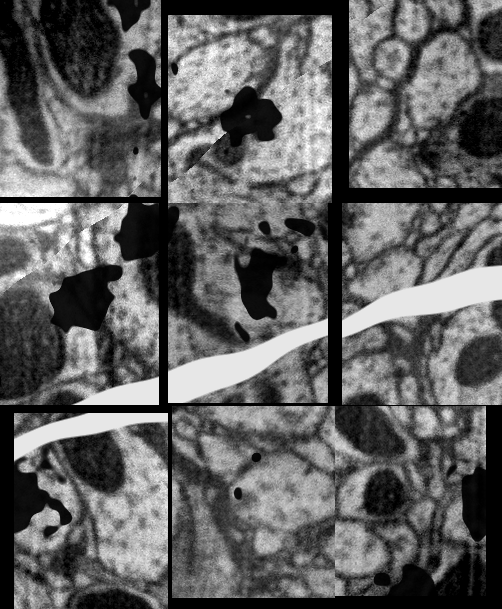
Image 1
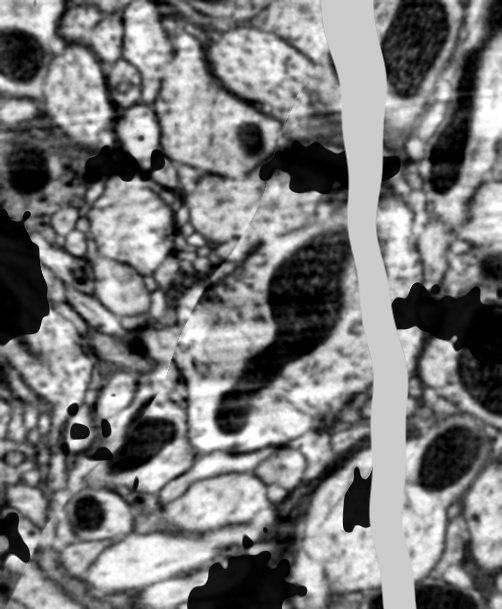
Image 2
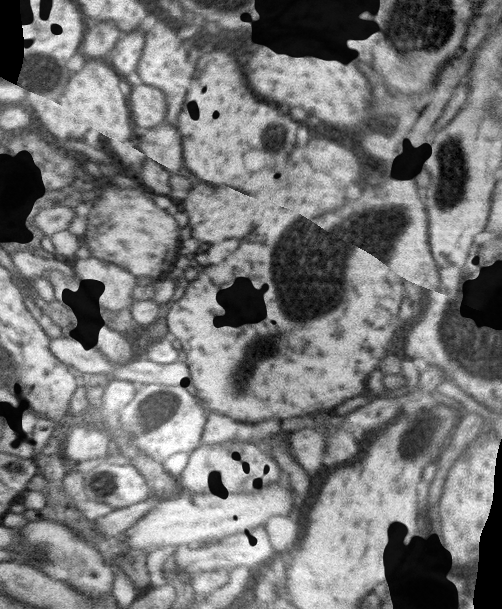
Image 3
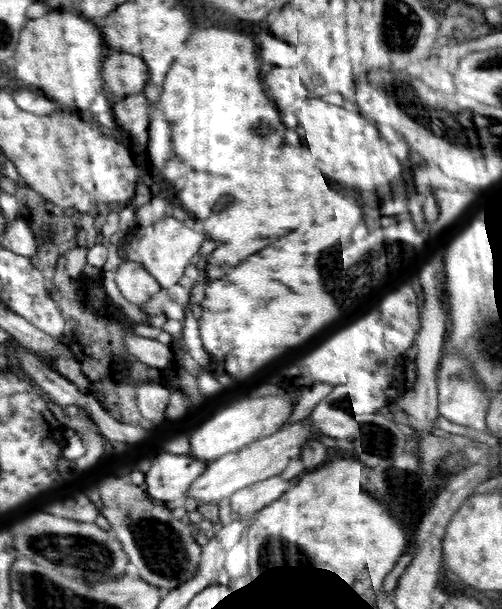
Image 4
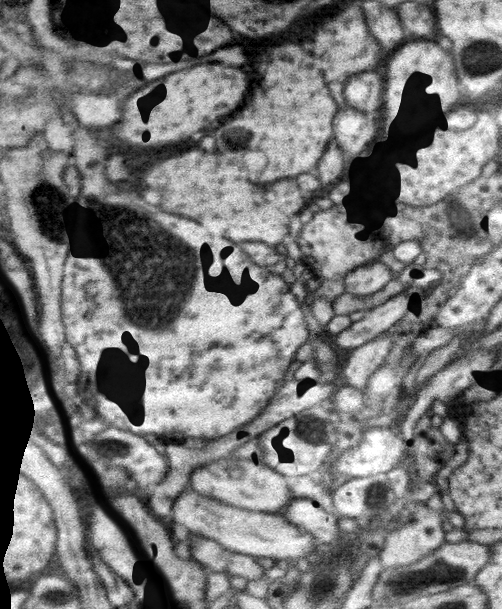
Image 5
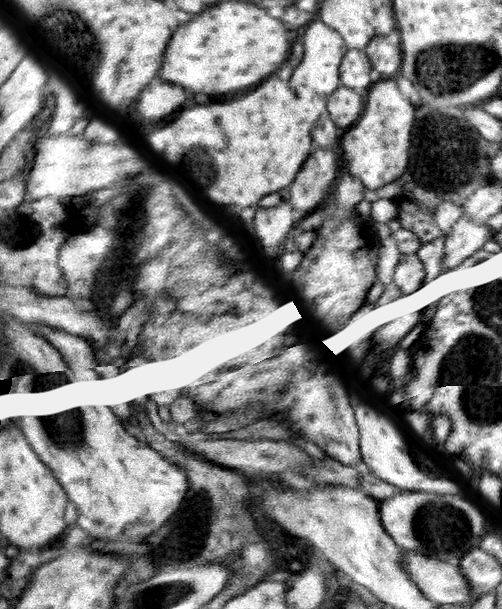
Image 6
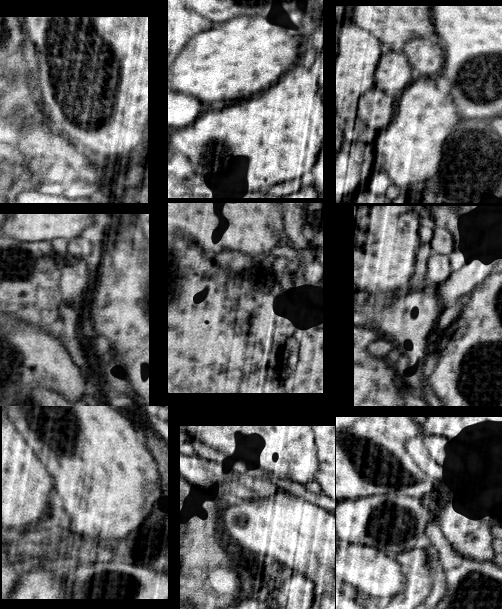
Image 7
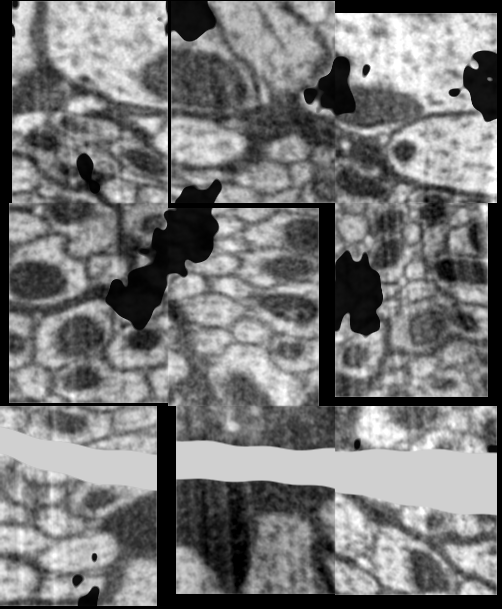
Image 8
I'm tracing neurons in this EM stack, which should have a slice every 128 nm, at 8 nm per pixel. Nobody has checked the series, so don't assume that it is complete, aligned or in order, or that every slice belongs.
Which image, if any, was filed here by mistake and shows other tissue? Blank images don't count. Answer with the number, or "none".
8

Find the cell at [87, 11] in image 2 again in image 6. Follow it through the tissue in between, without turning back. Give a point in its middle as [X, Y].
[386, 59]

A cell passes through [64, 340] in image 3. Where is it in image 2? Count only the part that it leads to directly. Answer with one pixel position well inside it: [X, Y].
[106, 349]

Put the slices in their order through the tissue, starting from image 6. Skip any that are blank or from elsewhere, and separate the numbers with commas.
6, 7, 1, 2, 3, 5, 4

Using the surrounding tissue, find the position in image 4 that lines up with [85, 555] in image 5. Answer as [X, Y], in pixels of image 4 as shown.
[418, 559]

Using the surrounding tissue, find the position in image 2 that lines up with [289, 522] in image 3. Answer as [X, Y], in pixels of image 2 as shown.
[276, 538]

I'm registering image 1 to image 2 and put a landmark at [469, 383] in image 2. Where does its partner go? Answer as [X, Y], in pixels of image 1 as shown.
[57, 364]

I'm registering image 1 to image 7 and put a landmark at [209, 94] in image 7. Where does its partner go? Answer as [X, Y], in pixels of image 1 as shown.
[196, 108]

